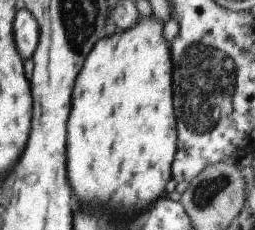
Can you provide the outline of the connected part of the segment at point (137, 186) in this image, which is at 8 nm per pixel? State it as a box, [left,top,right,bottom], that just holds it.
[67,18,177,214]

